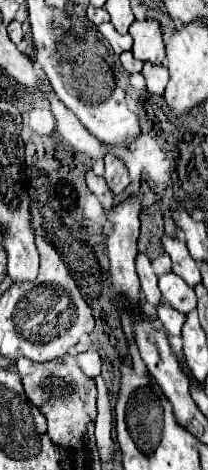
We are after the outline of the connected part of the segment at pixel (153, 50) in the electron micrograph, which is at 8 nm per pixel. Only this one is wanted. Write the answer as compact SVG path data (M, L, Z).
M136 19L130 25L130 35L134 39L132 53L140 61L150 61L150 63L162 63L166 53L164 53L164 39L160 31L160 23L156 19Z

